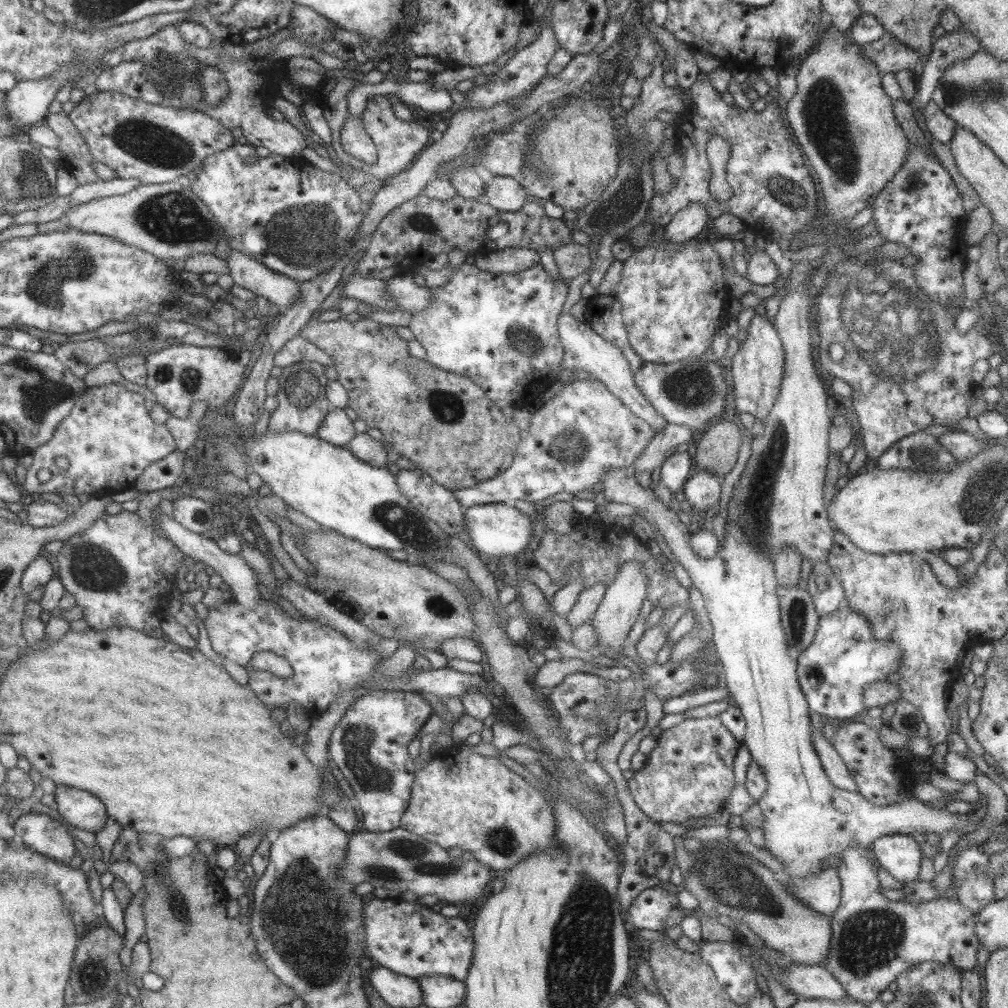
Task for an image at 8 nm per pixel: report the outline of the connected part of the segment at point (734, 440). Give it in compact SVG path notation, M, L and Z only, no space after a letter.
M729 418L711 423L697 442L695 470L724 477L735 464L741 437L739 427Z

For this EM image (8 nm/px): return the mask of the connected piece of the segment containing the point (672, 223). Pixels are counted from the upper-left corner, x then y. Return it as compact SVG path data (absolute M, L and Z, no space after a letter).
M693 202L673 215L668 224L663 226L662 236L669 243L684 243L699 234L708 223L706 210L698 202Z

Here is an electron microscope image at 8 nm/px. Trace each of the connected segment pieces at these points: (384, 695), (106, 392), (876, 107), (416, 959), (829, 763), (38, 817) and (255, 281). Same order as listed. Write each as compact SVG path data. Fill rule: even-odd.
M379 689L357 697L332 731L328 740L328 754L353 790L353 804L366 831L380 833L399 827L401 815L409 802L415 773L413 760L407 753L407 744L431 716L431 707L419 692Z
M121 384L89 387L74 402L70 413L57 424L51 438L30 452L25 460L26 475L21 487L24 492L29 492L33 496L49 492L58 494L64 500L73 499L81 492L95 498L109 496L135 487L136 478L148 464L175 450L176 444L168 428L164 424L155 424L149 418L148 410L143 405L143 396L125 390ZM41 468L47 468L52 474L46 482L39 482L35 477L37 470Z
M828 23L826 28L822 28L816 46L808 52L799 65L799 70L796 74L796 91L789 99L789 102L787 102L785 118L787 118L789 126L791 126L791 130L793 130L793 140L799 143L802 154L804 154L809 161L807 164L809 164L811 170L813 170L817 182L816 189L823 202L821 215L825 216L827 214L829 222L847 223L854 214L857 214L858 210L861 210L865 205L869 205L872 200L879 195L879 192L885 187L885 184L897 173L901 165L905 163L909 144L903 130L894 118L894 113L892 112L893 103L881 86L881 77L882 73L875 68L872 60L870 60L870 58L864 58L864 56L858 52L857 44L848 38L848 33L845 33L845 31L838 31L837 28L834 28L830 23Z
M370 895L370 898L362 903L362 917L364 920L364 951L366 958L369 958L374 965L414 979L435 974L464 982L474 952L472 929L467 926L465 919L460 918L460 915L446 918L440 913L431 911L430 907L419 904L418 901L405 902L398 896L377 898Z
M811 727L811 743L829 782L844 791L855 792L857 790L855 781L851 774L849 774L842 758L833 748L833 745L829 744L822 736L822 732L815 730L813 727Z
M29 811L27 814L19 816L12 824L14 833L21 836L23 844L32 848L39 854L48 856L51 860L55 860L61 863L67 863L77 852L73 846L73 839L69 833L67 833L67 827L61 825L53 817Z
M236 251L229 252L226 260L229 276L233 284L247 288L256 296L269 300L277 308L284 310L298 301L302 294L301 283L288 276L269 270L245 254Z

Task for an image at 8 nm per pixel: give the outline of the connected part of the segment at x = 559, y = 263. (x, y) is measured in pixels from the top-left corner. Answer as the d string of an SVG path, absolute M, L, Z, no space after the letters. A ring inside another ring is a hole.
M570 243L553 251L555 272L562 278L575 278L590 268L591 258L587 246Z

